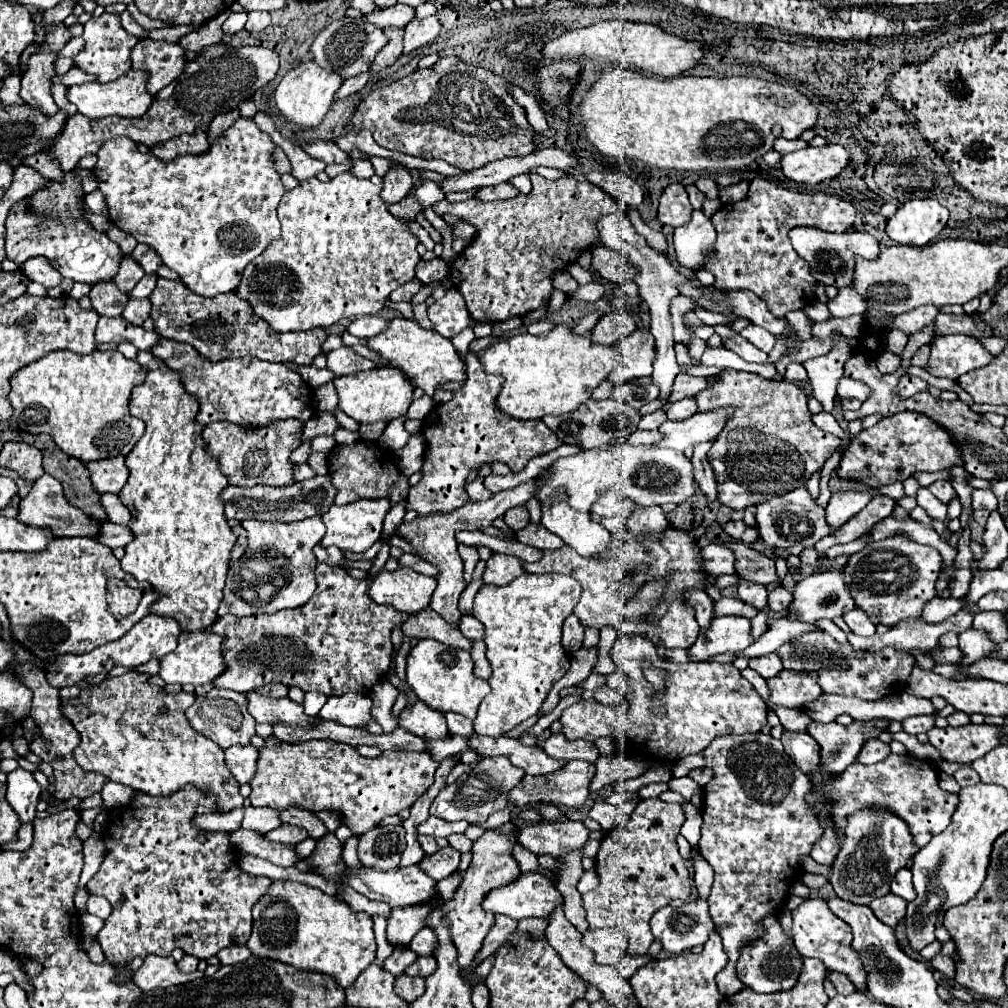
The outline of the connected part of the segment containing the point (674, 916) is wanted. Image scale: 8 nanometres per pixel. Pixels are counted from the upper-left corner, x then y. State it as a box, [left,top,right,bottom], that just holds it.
[652,903,714,955]

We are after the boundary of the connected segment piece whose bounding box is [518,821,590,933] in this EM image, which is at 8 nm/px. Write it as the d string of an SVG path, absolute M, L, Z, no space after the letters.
M540 821L540 823L530 823L530 825L524 825L520 829L520 843L536 853L536 855L542 855L542 853L550 853L554 857L558 857L560 861L564 861L566 865L560 867L560 873L562 873L562 881L556 885L556 889L562 893L564 897L564 913L566 913L566 919L576 927L580 929L580 933L584 933L588 929L588 923L586 923L586 915L584 915L584 907L582 907L582 899L580 899L580 893L576 891L576 883L578 879L582 877L582 845L588 841L588 829L582 825L582 821Z

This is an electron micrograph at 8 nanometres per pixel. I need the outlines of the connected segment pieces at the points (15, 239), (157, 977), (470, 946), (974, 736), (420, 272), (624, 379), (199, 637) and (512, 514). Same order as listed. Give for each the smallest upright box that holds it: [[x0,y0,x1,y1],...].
[[6,199,122,285],[134,955,204,991],[442,831,520,989],[928,723,1000,763],[416,257,446,285],[608,329,654,385],[158,629,224,687],[504,505,530,531]]

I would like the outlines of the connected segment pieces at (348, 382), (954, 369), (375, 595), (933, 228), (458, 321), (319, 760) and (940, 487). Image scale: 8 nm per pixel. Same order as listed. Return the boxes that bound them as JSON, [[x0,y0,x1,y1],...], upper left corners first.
[[334,367,414,423],[924,335,992,381],[368,567,434,615],[886,199,948,247],[428,287,470,339],[250,735,438,835],[928,481,956,503]]

